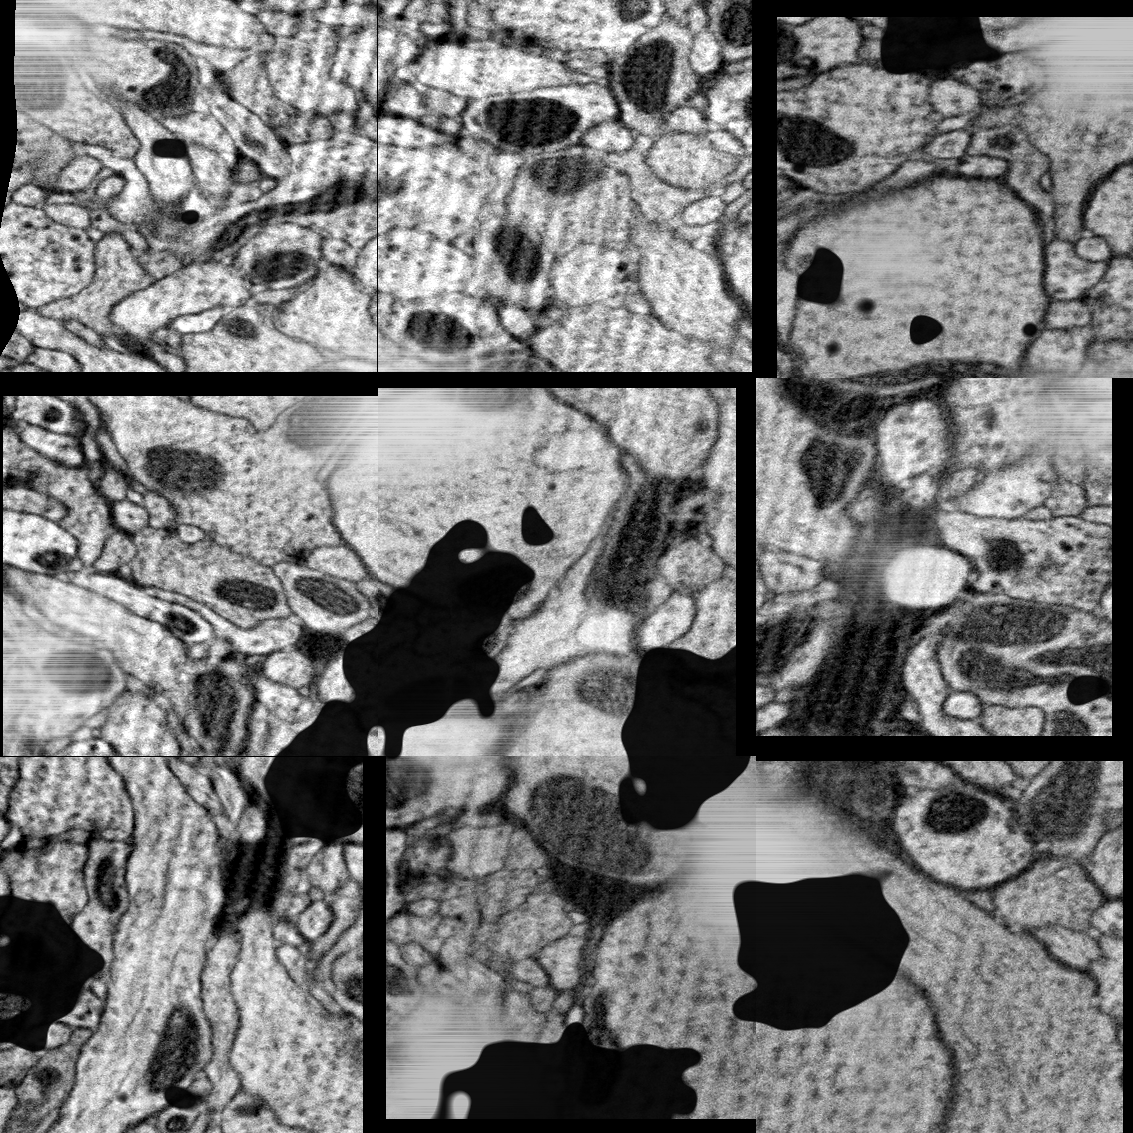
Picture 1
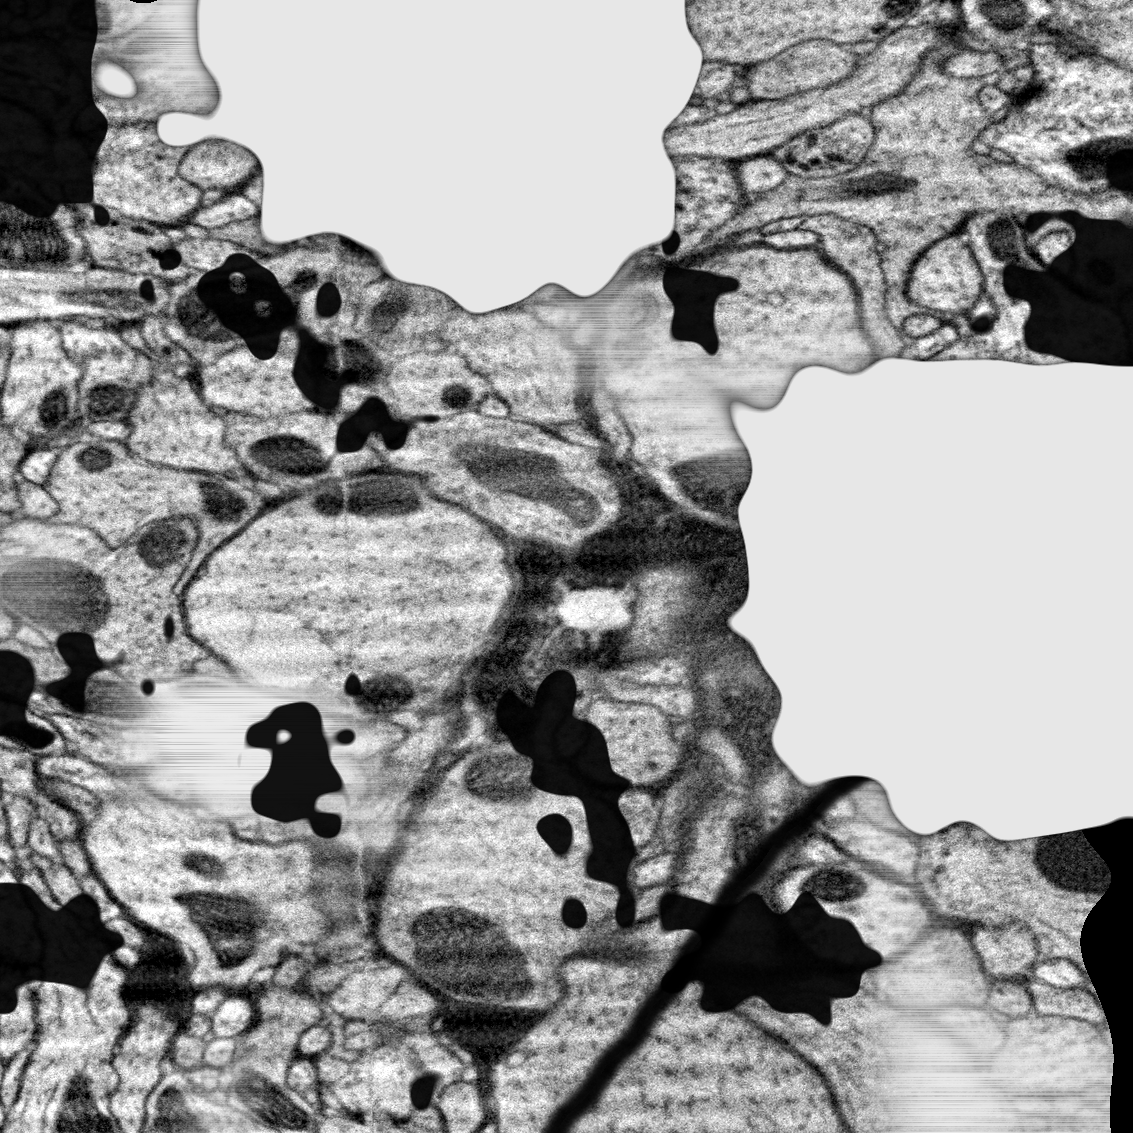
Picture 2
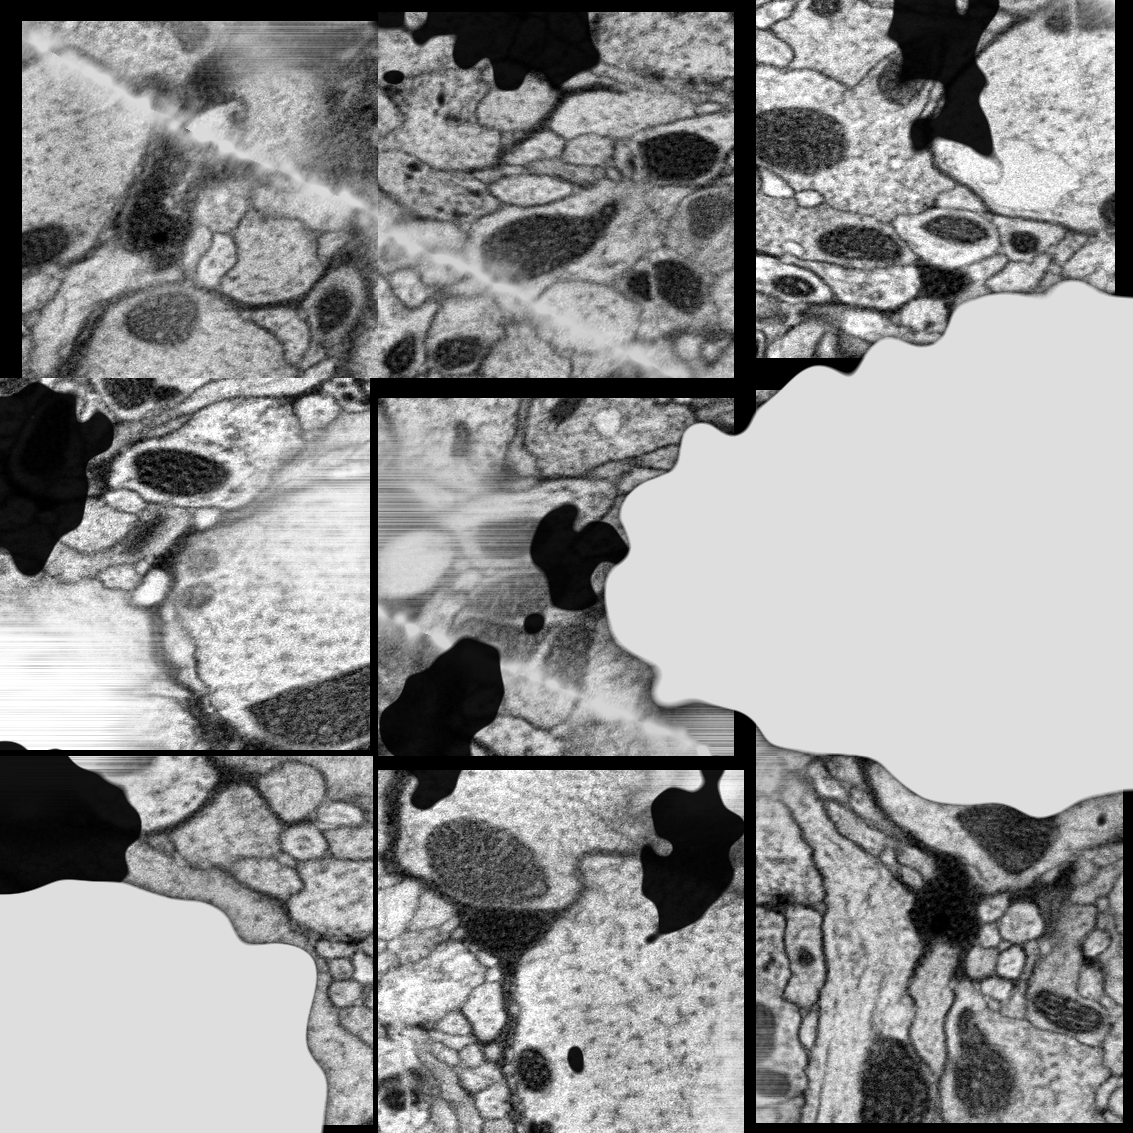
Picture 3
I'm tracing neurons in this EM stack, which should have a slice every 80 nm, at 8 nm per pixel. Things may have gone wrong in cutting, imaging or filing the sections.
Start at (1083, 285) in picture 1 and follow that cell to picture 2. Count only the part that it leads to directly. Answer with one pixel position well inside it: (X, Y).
(922, 349)

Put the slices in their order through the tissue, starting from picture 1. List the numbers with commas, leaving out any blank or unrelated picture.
1, 3, 2

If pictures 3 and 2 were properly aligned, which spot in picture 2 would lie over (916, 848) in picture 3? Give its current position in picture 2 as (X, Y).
(137, 924)

